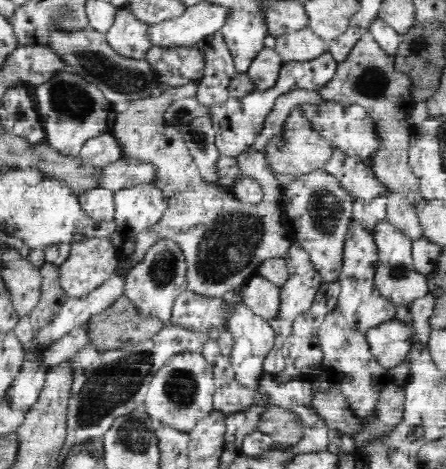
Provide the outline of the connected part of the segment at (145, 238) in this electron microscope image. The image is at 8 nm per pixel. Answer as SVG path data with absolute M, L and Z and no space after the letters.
M188 83L182 87L141 97L141 99L133 99L116 113L111 123L109 133L119 144L122 155L153 166L151 184L162 193L164 198L164 210L160 216L135 236L133 261L127 263L125 269L131 269L133 263L141 259L155 241L164 237L175 238L181 244L181 249L187 258L186 287L207 297L229 296L233 291L238 291L244 286L246 281L257 272L258 265L262 261L269 258L285 258L293 242L287 237L287 232L281 229L279 213L251 213L251 204L241 203L230 191L211 186L203 181L185 143L183 132L179 126L173 126L167 120L171 105L180 98L196 96L197 88Z

